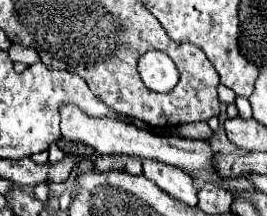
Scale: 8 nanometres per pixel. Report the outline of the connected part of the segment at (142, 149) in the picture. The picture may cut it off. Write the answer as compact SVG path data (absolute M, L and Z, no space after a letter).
M74 104L60 106L60 132L62 132L62 138L66 140L84 142L92 146L96 154L130 154L130 156L140 156L140 158L152 158L152 160L160 160L164 164L172 164L172 166L186 170L186 174L190 174L198 182L212 182L216 186L220 186L222 182L222 178L214 174L214 166L210 166L212 148L206 140L162 136L162 134L152 134L148 130L140 130L132 124L112 120L112 118L92 118Z

